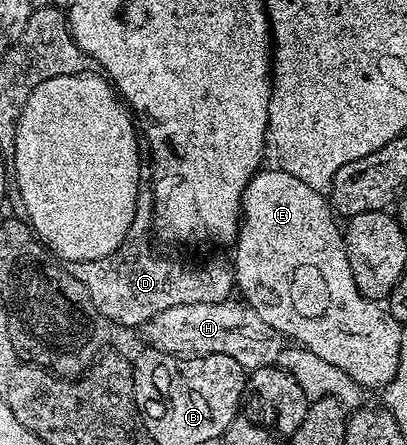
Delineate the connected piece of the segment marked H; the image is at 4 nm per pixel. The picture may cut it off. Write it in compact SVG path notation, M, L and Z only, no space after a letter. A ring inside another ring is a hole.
M230 300L219 304L183 304L179 308L166 308L159 312L157 316L151 316L143 327L143 333L150 347L159 352L163 352L170 358L202 358L203 356L231 356L239 360L246 372L258 370L264 366L275 366L281 359L287 345L286 339L281 337L281 333L267 324L243 300Z

